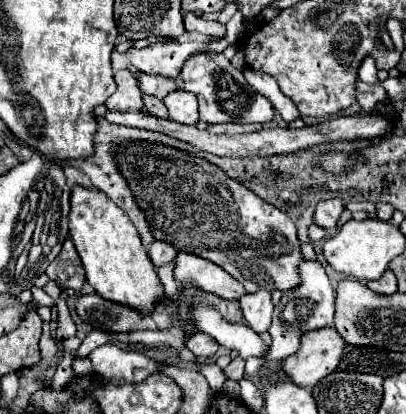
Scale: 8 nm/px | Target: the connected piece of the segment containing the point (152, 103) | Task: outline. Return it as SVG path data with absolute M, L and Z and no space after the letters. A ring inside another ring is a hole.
M144 93L144 109L146 109L146 113L150 113L150 115L154 115L154 117L166 117L168 115L168 111L166 111L166 107L164 107L164 103L160 101L160 99L156 99L156 97L152 97L152 95L146 95Z

